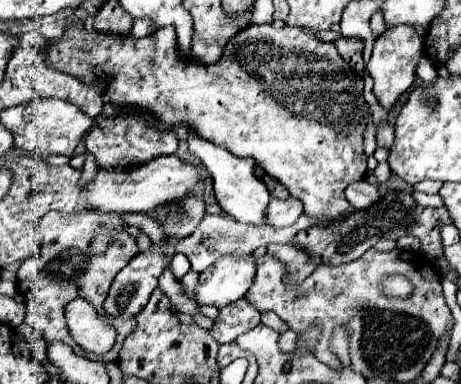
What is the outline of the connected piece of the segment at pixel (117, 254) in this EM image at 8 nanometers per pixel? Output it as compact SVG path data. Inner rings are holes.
M58 211L46 213L44 219L40 221L42 251L38 253L38 257L30 257L20 265L18 283L22 283L22 291L26 293L24 295L26 297L24 303L28 307L26 323L32 325L34 329L38 329L46 341L62 341L62 343L70 345L76 355L84 355L90 359L98 359L102 363L110 363L110 361L116 361L118 351L124 343L124 337L128 337L134 331L134 325L136 325L134 319L128 319L128 321L110 319L110 323L118 331L118 339L116 339L116 345L104 355L90 355L82 347L74 345L74 339L68 333L66 319L64 319L66 303L76 297L88 299L98 309L98 313L104 313L102 303L106 299L106 293L108 293L114 277L130 263L132 257L138 255L138 245L134 245L134 237L130 237L130 235L126 235L126 237L118 235L118 239L108 247L106 253L92 255L88 249L88 243L92 239L94 227L102 225L102 219L106 219L104 213L100 213L100 215L58 213Z

